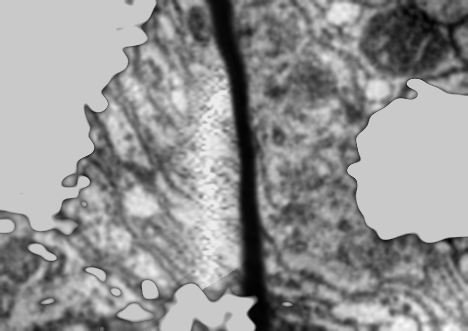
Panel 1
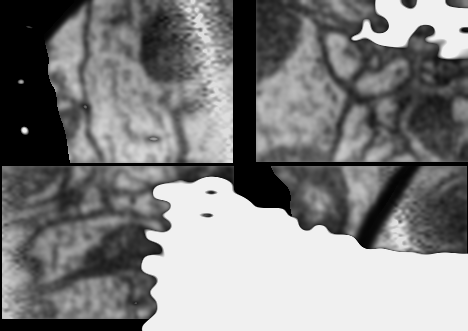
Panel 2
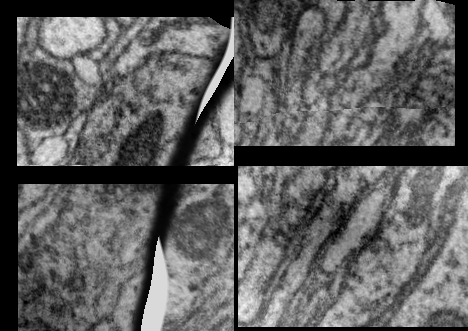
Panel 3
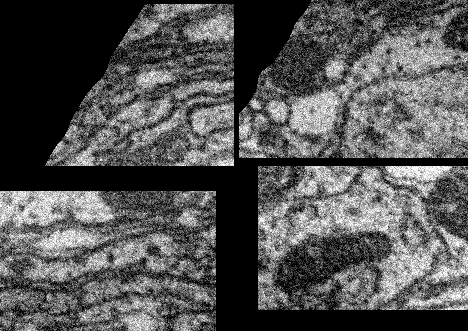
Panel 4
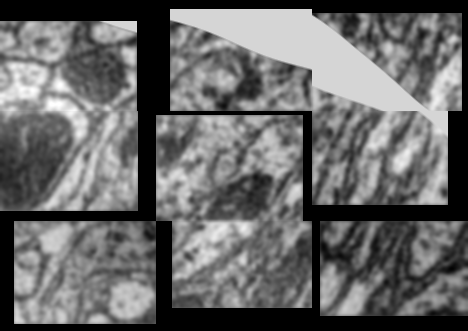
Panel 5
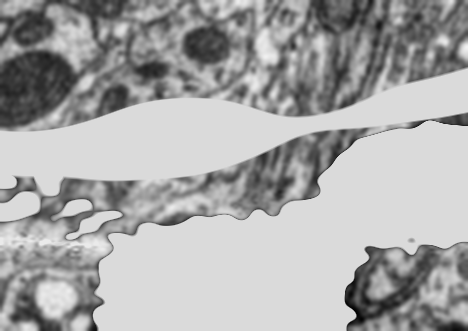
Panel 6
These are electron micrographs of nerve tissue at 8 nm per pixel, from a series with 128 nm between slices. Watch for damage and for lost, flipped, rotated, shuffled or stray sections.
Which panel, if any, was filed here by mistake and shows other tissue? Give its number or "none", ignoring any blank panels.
2

